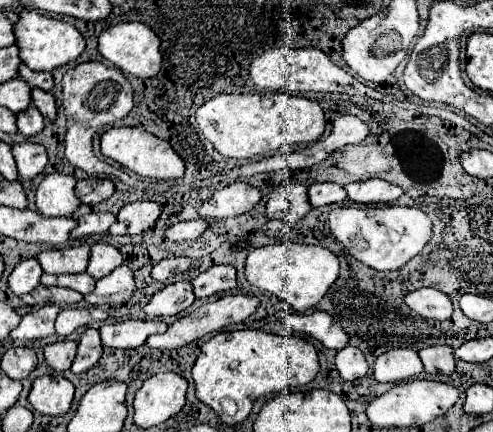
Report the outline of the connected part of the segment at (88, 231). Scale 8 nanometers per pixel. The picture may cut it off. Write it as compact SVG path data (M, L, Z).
M88 213L78 217L78 225L72 229L72 237L86 237L94 233L106 233L116 223L112 213Z

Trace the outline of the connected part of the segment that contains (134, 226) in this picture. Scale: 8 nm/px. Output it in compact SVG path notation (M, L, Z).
M134 201L120 209L118 221L126 223L128 235L138 235L138 233L146 231L148 227L152 227L156 223L156 219L160 217L160 213L162 213L162 209L154 201Z

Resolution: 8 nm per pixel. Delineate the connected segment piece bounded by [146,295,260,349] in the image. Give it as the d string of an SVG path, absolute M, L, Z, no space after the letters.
M226 295L226 297L220 297L216 301L210 301L206 305L202 305L200 309L188 313L186 317L174 321L166 333L162 335L150 335L146 345L152 347L152 349L178 349L182 345L188 345L196 339L200 339L202 335L210 333L210 331L218 331L226 325L234 325L234 323L242 323L244 319L248 319L260 305L260 299L258 297L252 297L252 295Z

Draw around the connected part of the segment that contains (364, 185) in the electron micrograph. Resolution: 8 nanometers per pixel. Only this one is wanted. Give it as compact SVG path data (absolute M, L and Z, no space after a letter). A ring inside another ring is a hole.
M366 179L366 181L356 181L344 187L348 193L348 199L354 203L364 203L364 205L378 205L378 203L394 203L400 195L402 189L398 185L392 185L382 179Z

